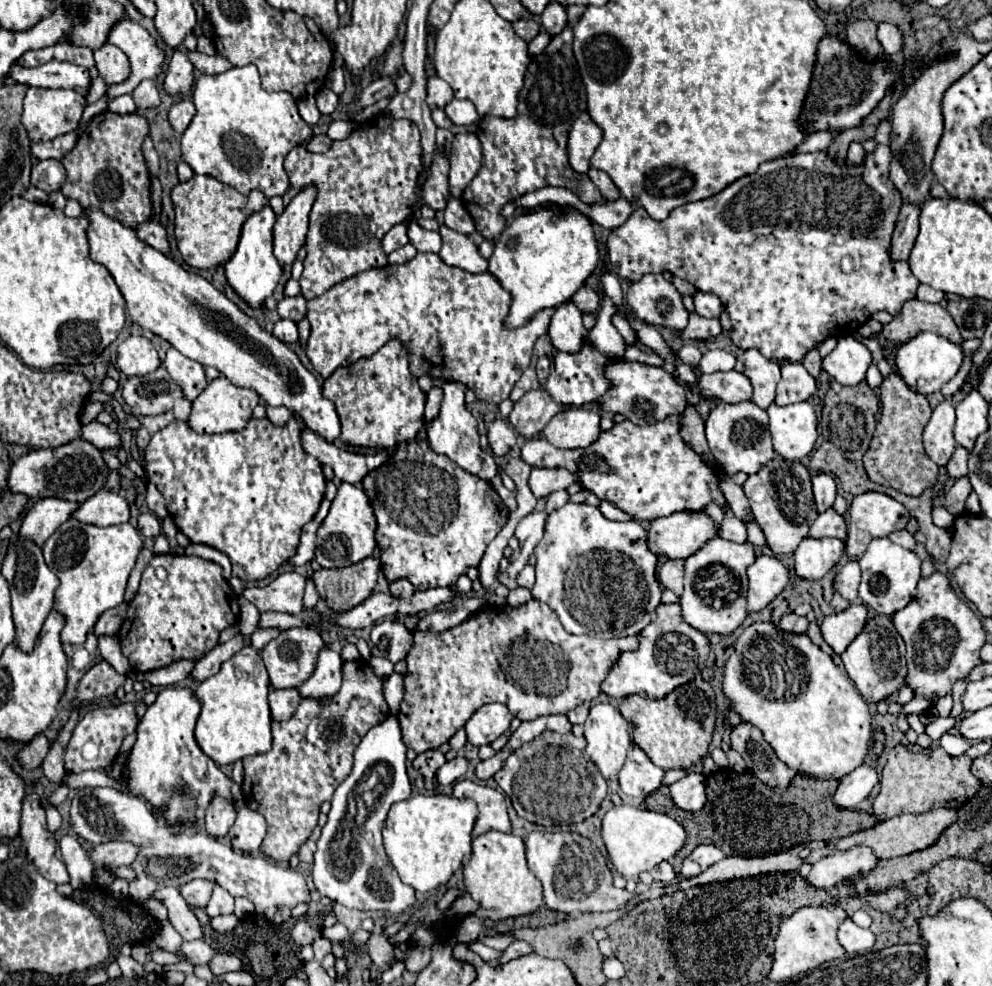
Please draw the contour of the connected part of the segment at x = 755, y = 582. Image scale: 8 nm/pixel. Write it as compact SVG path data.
M757 556L757 560L747 568L747 576L747 612L761 612L783 592L789 582L787 568L775 556Z

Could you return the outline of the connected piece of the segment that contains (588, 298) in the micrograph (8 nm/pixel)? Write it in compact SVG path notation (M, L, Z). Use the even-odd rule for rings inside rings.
M591 286L579 288L571 300L575 302L575 306L581 312L587 312L587 314L591 314L591 312L595 312L599 308L599 294Z

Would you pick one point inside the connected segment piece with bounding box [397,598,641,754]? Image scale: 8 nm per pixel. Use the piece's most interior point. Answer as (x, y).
(522, 657)

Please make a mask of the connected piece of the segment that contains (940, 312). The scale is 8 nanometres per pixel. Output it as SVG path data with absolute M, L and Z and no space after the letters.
M917 298L907 300L901 312L889 324L883 326L881 334L891 342L905 344L911 338L915 338L919 332L925 332L925 330L937 332L955 344L963 342L953 318L941 304L921 302Z

